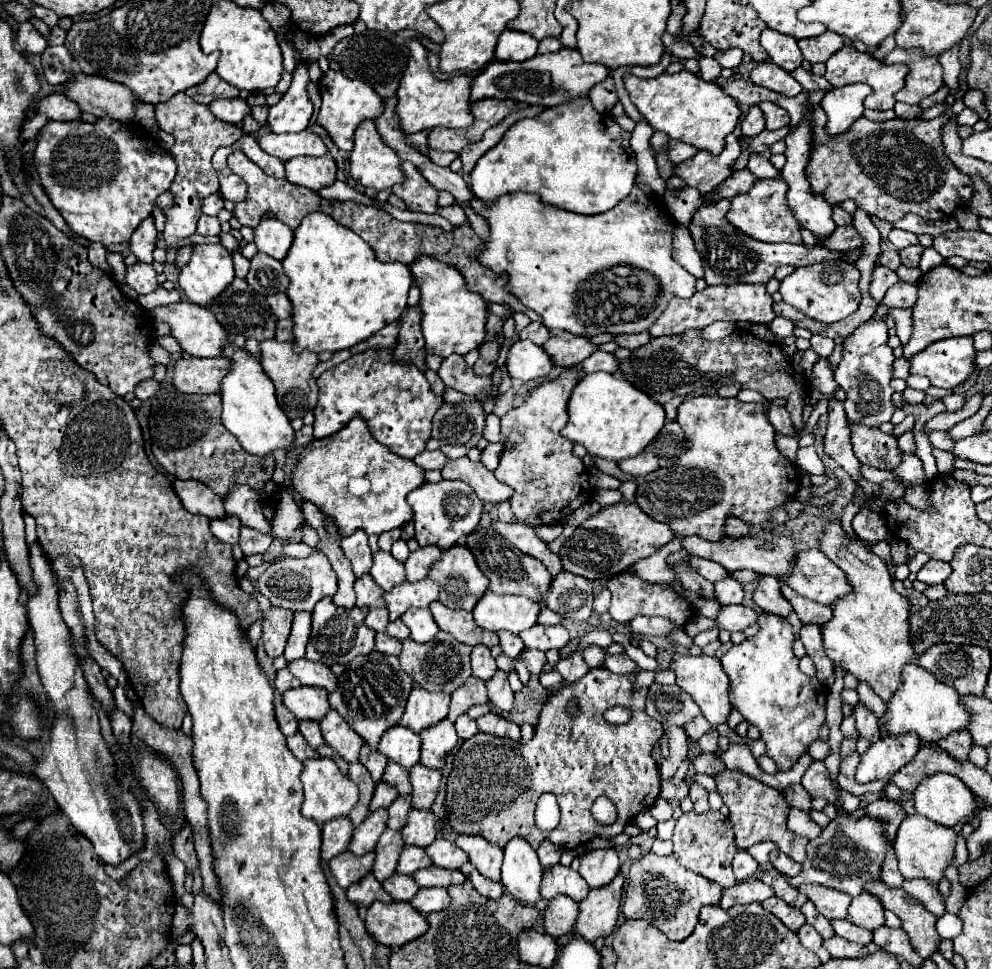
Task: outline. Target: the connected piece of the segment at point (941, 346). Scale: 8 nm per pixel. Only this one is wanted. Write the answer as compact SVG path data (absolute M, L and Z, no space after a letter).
M948 337L912 355L910 373L924 375L934 387L954 389L976 369L976 349L970 337Z

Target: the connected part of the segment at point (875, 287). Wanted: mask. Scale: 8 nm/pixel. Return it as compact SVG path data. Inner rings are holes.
M876 265L872 269L872 281L870 281L870 295L880 303L884 299L884 293L888 287L892 287L898 281L898 275L890 271L884 265Z

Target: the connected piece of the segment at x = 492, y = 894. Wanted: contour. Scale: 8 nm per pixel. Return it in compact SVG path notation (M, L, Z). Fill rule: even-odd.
M464 863L460 867L460 871L466 875L466 879L476 887L476 891L488 899L500 899L502 897L502 883L492 883L490 879L484 879L474 867L472 863Z

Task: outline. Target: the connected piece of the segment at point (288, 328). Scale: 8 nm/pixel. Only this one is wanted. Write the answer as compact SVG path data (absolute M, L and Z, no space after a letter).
M282 319L276 323L274 339L276 341L290 341L292 339L292 321L290 319Z

